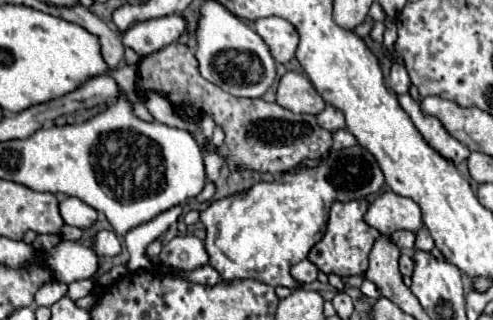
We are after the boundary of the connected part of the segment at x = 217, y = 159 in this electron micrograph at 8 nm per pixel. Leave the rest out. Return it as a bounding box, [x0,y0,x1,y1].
[203,144,225,182]

